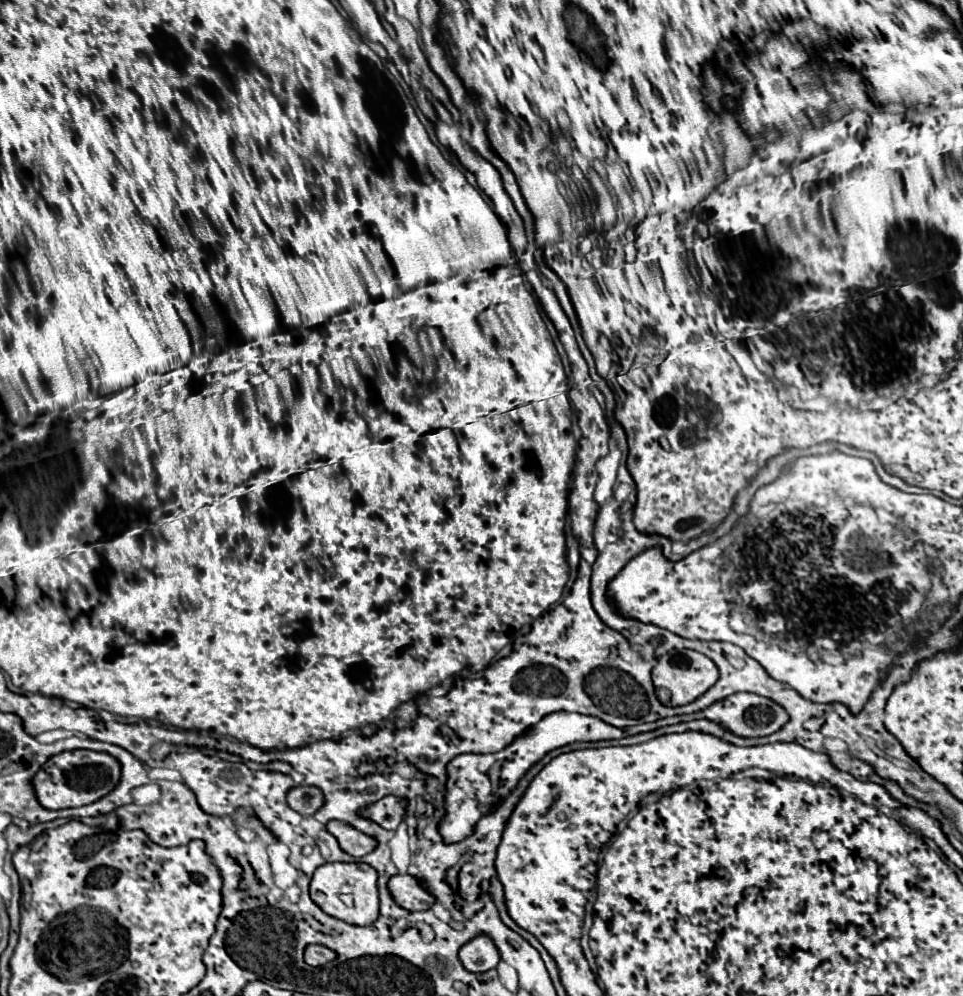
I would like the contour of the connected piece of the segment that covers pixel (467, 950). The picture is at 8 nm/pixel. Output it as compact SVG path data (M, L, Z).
M477 935L471 941L467 941L459 949L459 959L461 959L463 967L473 973L489 971L489 969L497 967L497 963L501 961L499 951L489 935Z

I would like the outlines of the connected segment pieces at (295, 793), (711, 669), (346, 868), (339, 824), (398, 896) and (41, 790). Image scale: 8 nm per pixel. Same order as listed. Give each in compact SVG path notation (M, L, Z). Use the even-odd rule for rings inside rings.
M299 785L287 793L287 803L291 805L291 809L295 809L301 815L313 815L317 809L323 807L325 797L319 787Z
M679 649L679 651L669 651L663 657L659 657L657 665L651 671L653 675L653 685L657 691L657 697L663 705L685 705L703 695L715 681L719 679L719 669L717 665L705 657L703 653L691 651L691 649Z
M327 863L321 865L311 879L311 899L331 917L353 925L371 925L379 915L379 893L377 893L377 871L364 863ZM363 867L363 869L361 869ZM343 893L353 895L353 907L341 901Z
M329 821L327 831L337 837L343 851L347 851L347 853L351 853L355 857L363 857L363 855L371 853L377 847L375 837L365 835L359 829L355 829L353 825L343 823L343 821Z
M409 873L391 877L389 879L389 891L395 897L395 901L407 911L425 911L425 909L431 909L433 903L437 901L425 889L425 885Z
M77 749L51 757L47 765L39 769L39 773L35 775L35 793L45 809L81 807L109 795L117 787L119 779L121 779L121 765L113 755Z

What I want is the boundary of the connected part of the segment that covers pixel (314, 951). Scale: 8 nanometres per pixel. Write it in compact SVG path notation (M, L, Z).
M309 945L309 947L305 949L305 961L307 961L309 965L313 965L313 967L325 965L325 963L333 961L335 957L337 957L337 953L335 953L333 949L325 947L325 945Z

